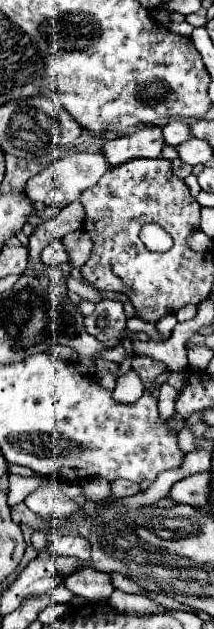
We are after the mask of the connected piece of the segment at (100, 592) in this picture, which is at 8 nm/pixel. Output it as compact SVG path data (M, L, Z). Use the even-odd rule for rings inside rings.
M83 566L75 574L67 576L63 584L75 596L83 596L87 600L103 600L103 598L111 596L113 590L115 590L109 574L93 570L89 566Z

